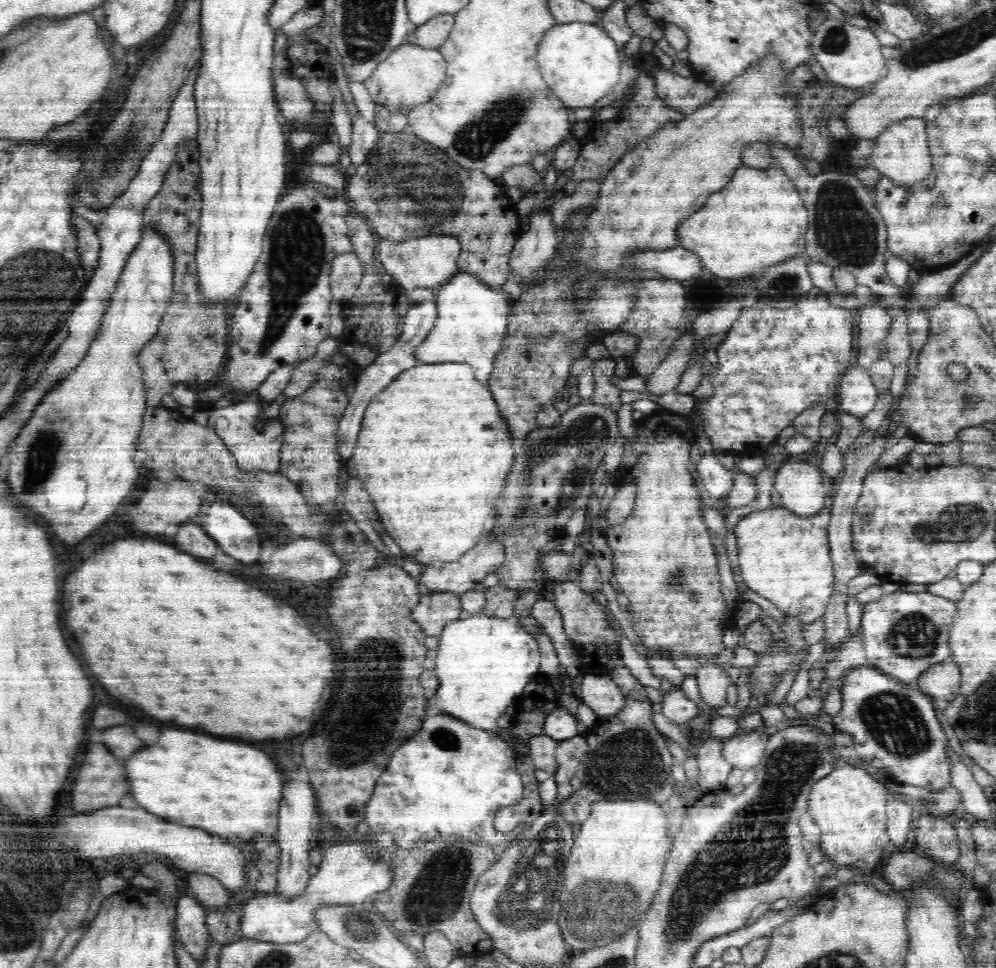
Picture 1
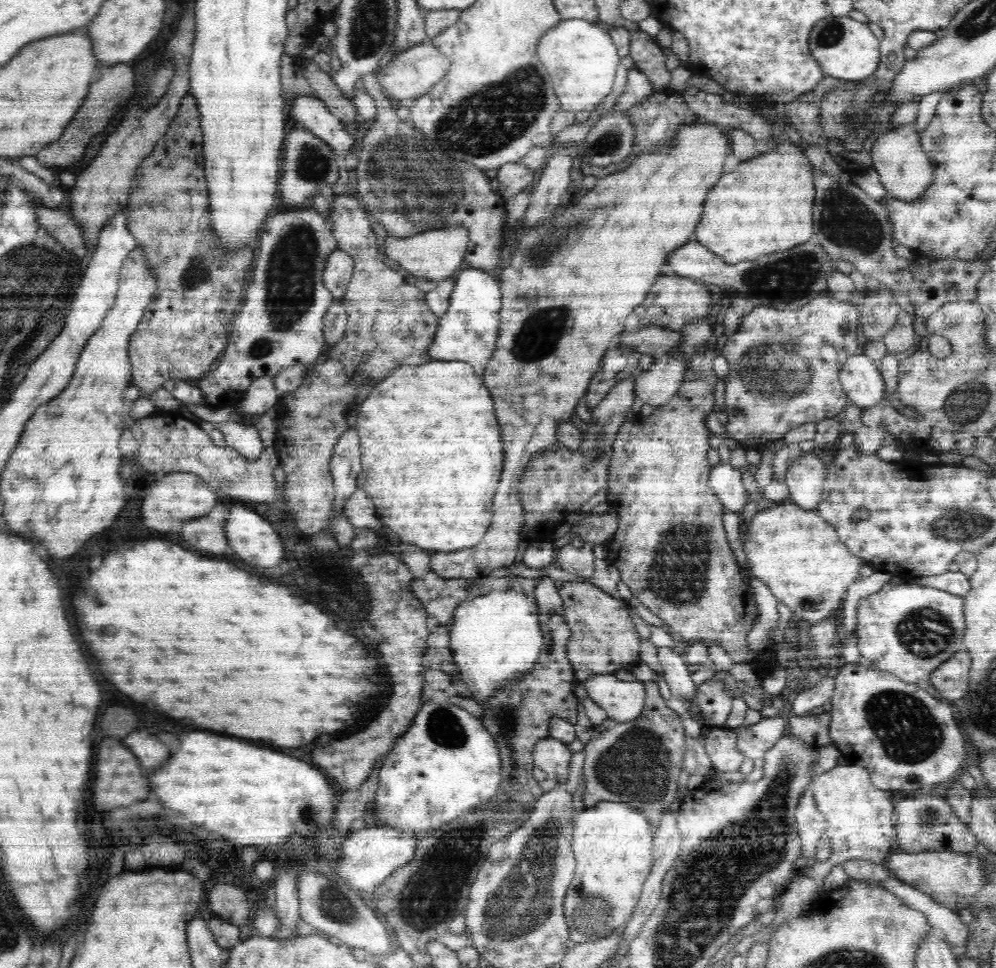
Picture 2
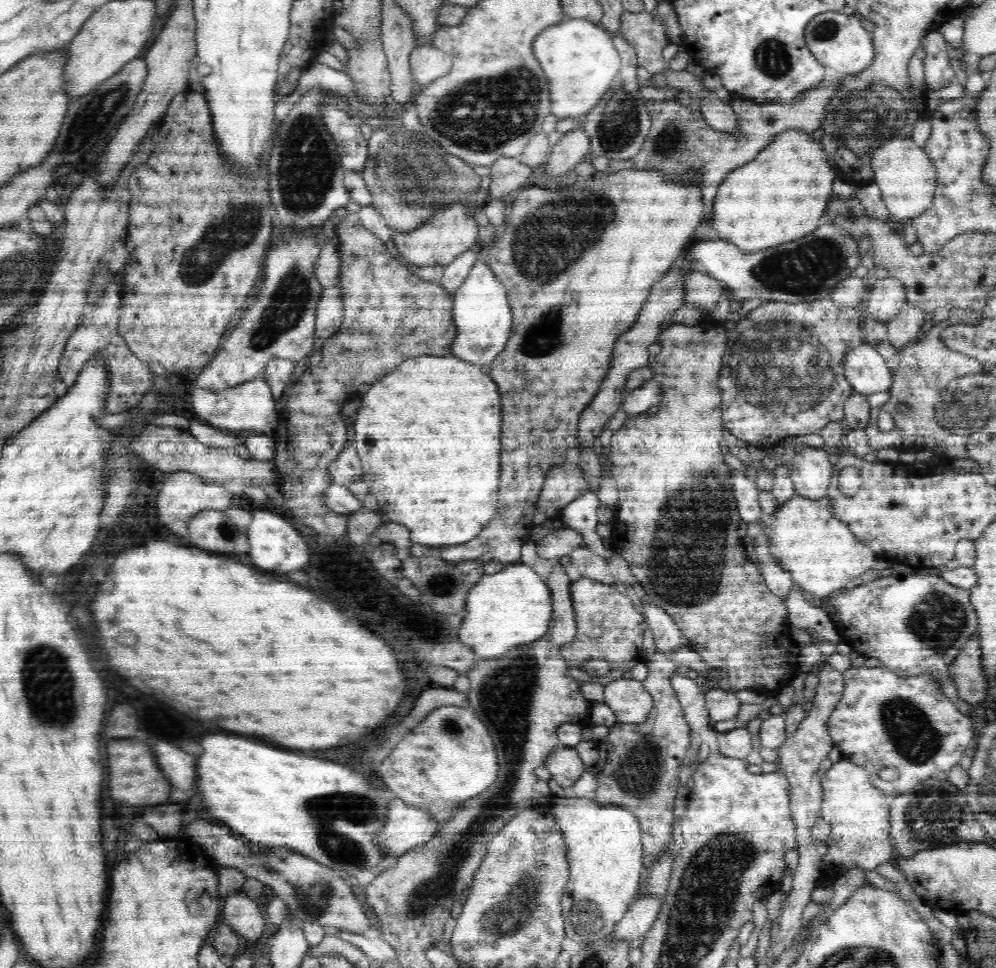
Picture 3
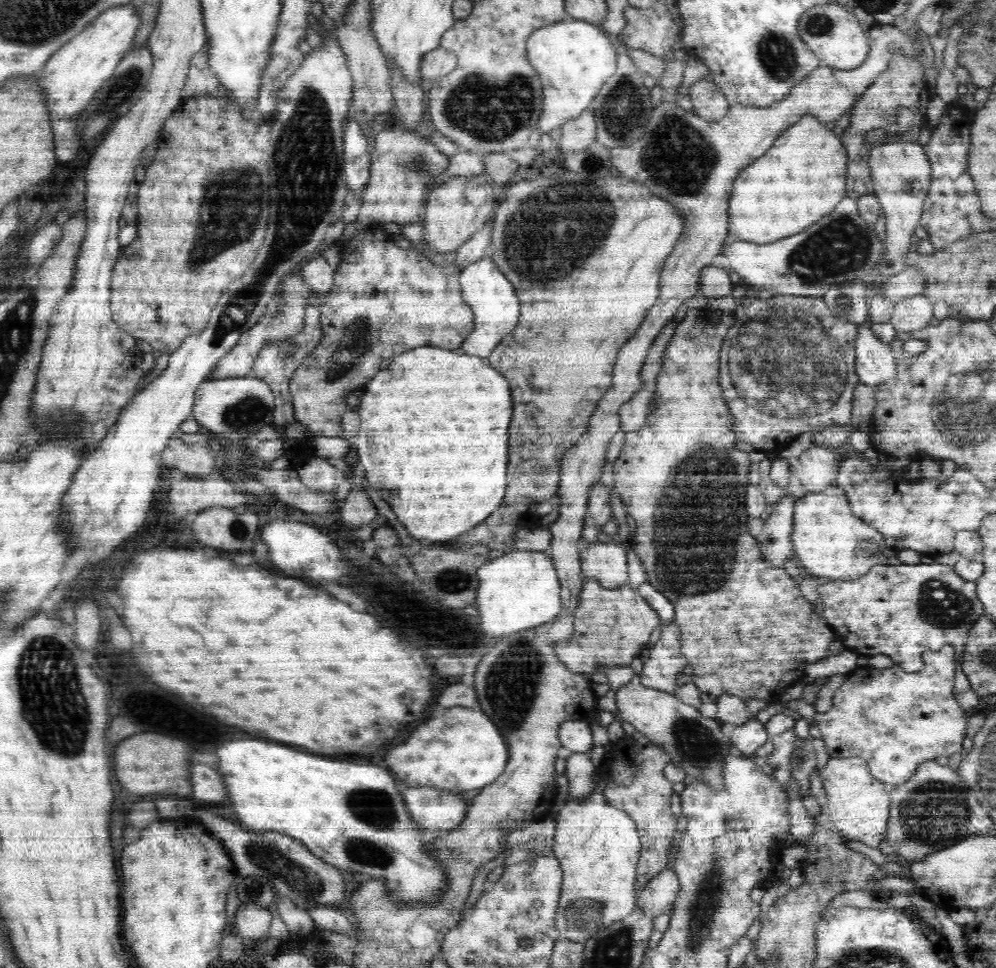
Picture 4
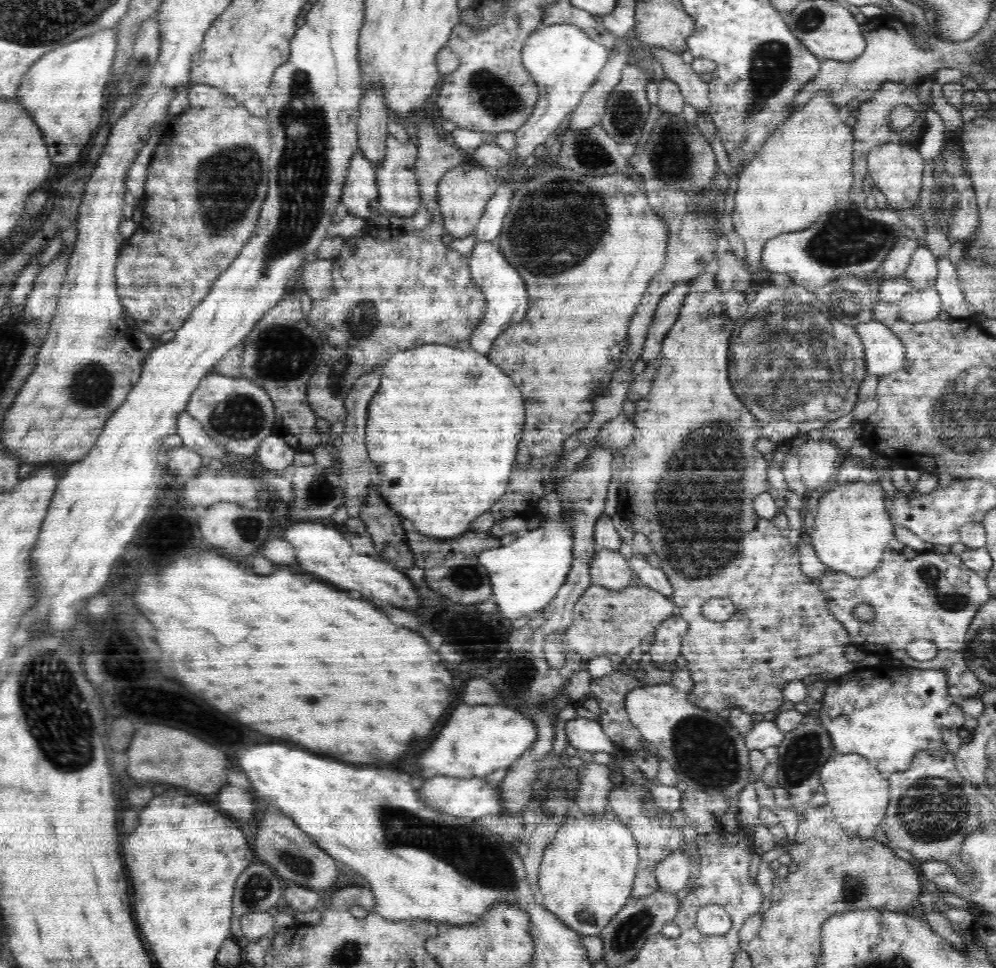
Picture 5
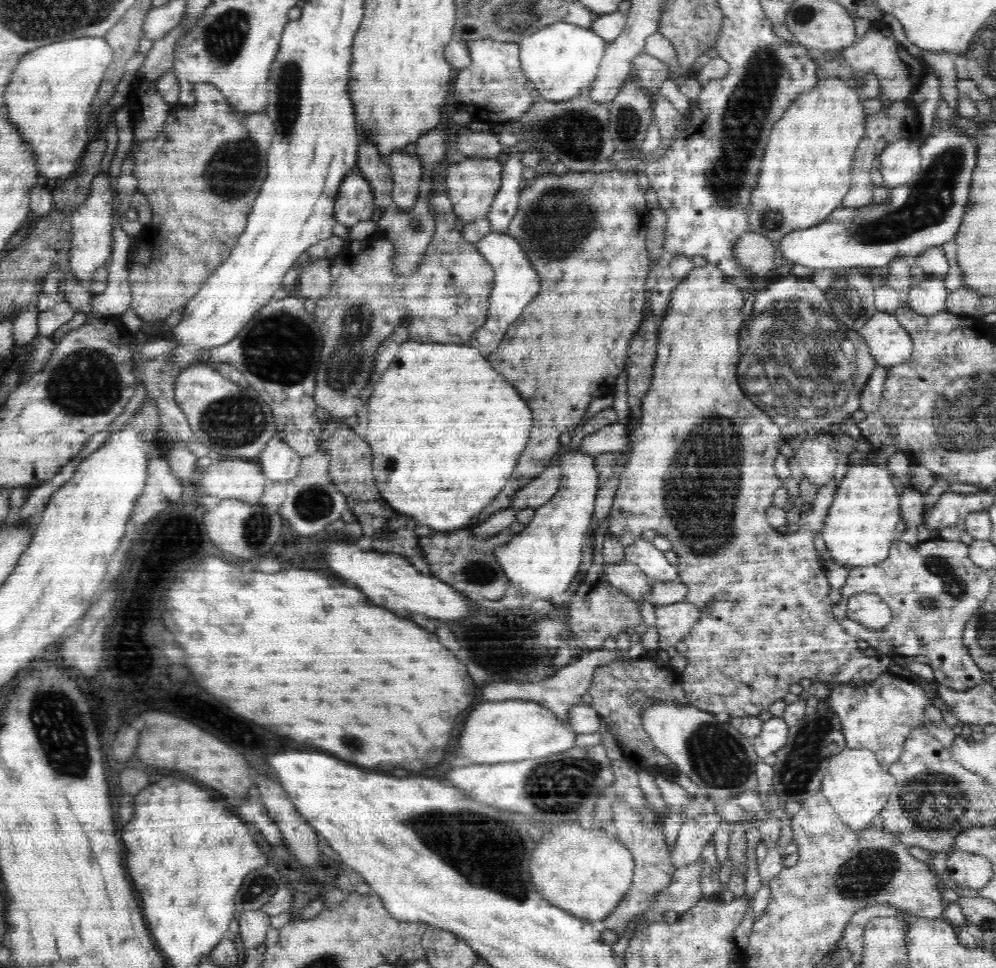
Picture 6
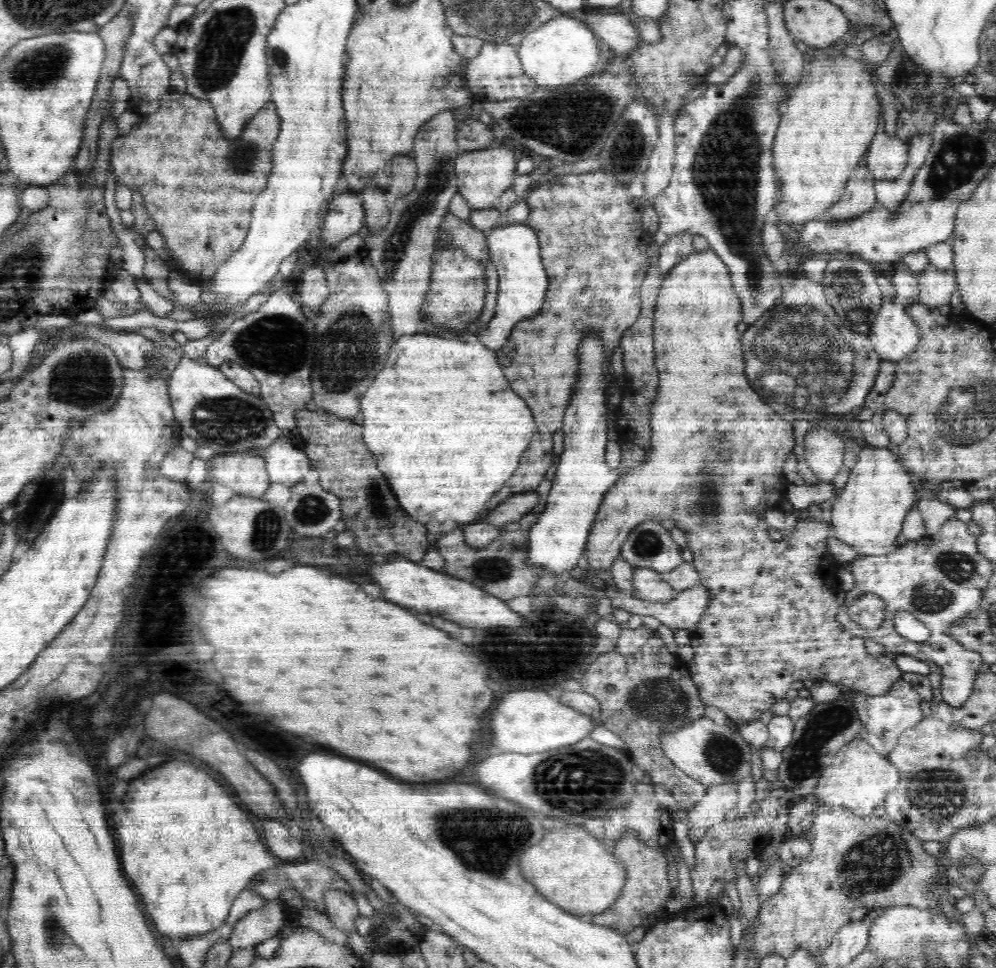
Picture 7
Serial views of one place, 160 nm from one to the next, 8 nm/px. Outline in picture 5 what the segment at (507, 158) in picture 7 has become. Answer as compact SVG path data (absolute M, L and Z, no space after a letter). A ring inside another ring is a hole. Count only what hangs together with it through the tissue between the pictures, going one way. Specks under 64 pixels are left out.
M475 163L458 165L444 174L437 186L437 201L446 234L453 239L473 234L499 184L493 171Z

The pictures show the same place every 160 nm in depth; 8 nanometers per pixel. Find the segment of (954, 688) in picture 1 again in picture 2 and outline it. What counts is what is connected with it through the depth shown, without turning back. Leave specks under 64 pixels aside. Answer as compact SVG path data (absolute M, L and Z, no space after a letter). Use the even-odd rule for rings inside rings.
M962 648L932 671L930 684L947 702L954 702L967 693L970 667L971 656Z

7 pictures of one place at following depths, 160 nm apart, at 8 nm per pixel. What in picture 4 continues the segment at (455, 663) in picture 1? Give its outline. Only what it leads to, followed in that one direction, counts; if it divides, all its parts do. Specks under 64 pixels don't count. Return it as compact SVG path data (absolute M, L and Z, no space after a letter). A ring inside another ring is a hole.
M514 549L496 559L487 559L484 564L479 566L477 577L480 584L476 591L478 624L480 624L480 630L484 632L484 636L488 636L488 638L510 636L510 634L516 634L522 630L536 628L540 624L552 621L562 610L560 581L547 552Z

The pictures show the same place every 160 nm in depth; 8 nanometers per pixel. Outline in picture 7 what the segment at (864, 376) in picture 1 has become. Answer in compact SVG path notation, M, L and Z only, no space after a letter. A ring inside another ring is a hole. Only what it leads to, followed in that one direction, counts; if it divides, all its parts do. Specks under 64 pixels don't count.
M883 298L867 336L882 361L896 363L916 349L921 340L918 326L906 313L905 304L892 298Z

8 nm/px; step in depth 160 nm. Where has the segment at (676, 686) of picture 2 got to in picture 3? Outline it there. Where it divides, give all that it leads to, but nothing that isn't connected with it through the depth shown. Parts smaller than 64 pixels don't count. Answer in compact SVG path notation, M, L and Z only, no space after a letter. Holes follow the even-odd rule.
M642 603L645 621L653 632L657 652L668 656L672 652L678 652L678 648L684 645L683 633L676 626L674 619L659 606Z

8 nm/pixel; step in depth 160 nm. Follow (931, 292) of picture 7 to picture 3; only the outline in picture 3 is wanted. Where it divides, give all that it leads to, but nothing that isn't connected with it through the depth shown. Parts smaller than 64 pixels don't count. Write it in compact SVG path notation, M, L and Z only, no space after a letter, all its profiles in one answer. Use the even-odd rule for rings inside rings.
M906 303L887 325L887 340L900 353L915 337L926 330L927 314L919 307Z

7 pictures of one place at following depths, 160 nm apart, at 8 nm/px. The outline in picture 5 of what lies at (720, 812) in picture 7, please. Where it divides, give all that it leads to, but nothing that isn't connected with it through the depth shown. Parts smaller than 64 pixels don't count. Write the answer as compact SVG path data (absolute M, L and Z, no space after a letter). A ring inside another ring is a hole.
M680 846L655 868L657 890L672 894L680 892L689 884L694 874L693 868L693 858Z

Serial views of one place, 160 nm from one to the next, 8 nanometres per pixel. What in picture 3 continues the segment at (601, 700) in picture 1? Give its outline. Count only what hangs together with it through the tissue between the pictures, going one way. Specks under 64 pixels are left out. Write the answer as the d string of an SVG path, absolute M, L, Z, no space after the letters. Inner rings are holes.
M619 678L603 685L603 702L617 716L619 723L640 724L653 707L652 695L636 679Z

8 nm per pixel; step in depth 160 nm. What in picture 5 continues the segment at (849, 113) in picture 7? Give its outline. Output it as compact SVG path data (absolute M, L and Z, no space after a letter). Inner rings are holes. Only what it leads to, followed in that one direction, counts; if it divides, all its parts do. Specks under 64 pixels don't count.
M822 90L804 107L800 107L776 128L765 141L759 152L738 174L738 189L734 194L734 210L731 213L734 228L743 240L745 266L759 274L761 252L765 242L780 234L804 230L810 222L816 222L820 214L830 212L840 200L846 199L853 185L853 127L838 119L836 105L827 90Z

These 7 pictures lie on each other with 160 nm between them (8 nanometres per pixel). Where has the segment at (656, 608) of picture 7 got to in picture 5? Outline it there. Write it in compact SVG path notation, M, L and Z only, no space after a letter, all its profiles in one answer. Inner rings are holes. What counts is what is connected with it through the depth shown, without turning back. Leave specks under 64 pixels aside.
M671 615L655 630L655 641L650 645L651 662L659 668L670 666L681 654L681 646L688 623L680 615Z

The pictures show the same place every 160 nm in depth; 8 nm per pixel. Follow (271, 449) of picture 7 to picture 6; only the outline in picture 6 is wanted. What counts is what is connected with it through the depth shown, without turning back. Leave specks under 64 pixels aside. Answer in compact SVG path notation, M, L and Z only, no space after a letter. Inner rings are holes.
M277 435L255 460L269 481L290 481L299 476L302 457Z

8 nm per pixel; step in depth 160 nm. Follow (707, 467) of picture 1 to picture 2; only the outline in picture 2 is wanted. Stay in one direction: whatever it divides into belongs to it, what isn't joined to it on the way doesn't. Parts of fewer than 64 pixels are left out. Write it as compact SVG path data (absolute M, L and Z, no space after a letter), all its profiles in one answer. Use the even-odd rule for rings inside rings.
M717 463L712 466L708 486L714 491L723 506L737 514L744 510L745 502L751 496L743 487L742 472L732 467L730 463Z

